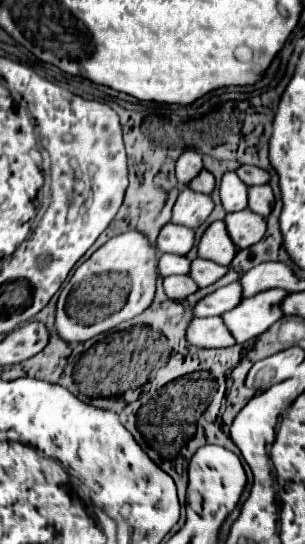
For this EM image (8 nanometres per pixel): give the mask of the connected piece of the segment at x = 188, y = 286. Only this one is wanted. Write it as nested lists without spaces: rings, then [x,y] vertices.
[[[170,275],[164,277],[164,291],[170,299],[186,299],[198,289],[198,285],[188,275]]]

